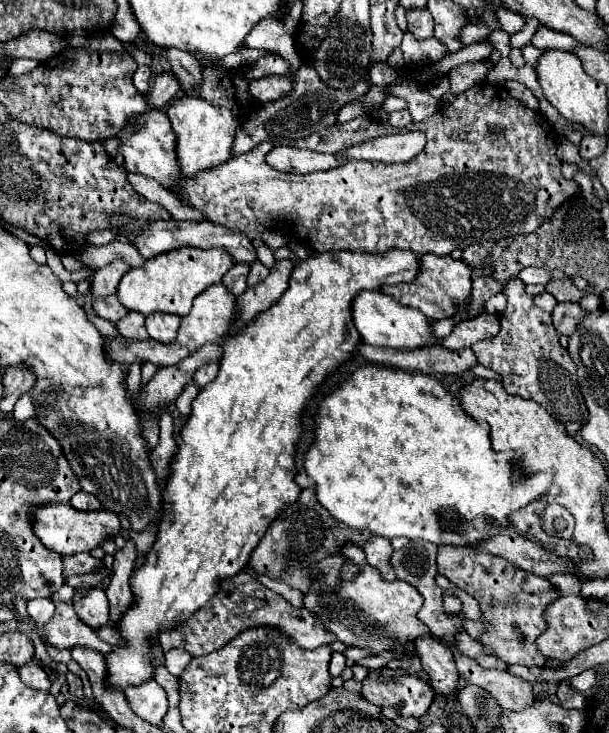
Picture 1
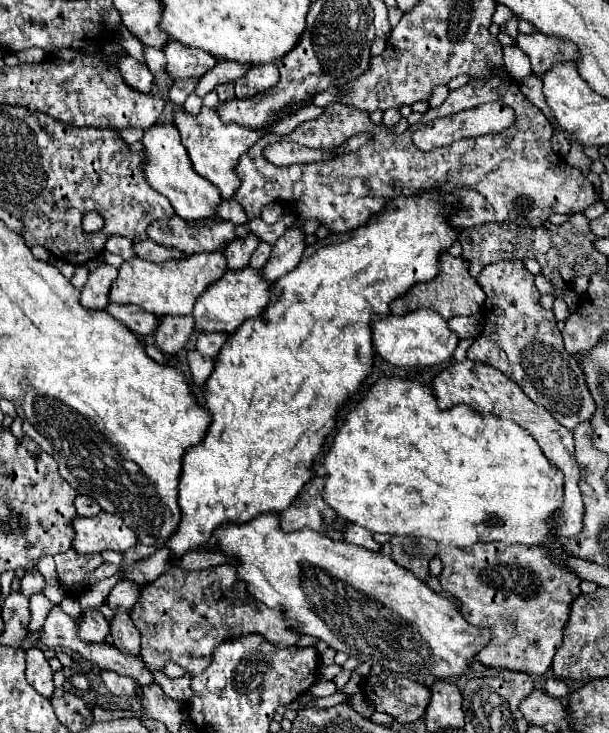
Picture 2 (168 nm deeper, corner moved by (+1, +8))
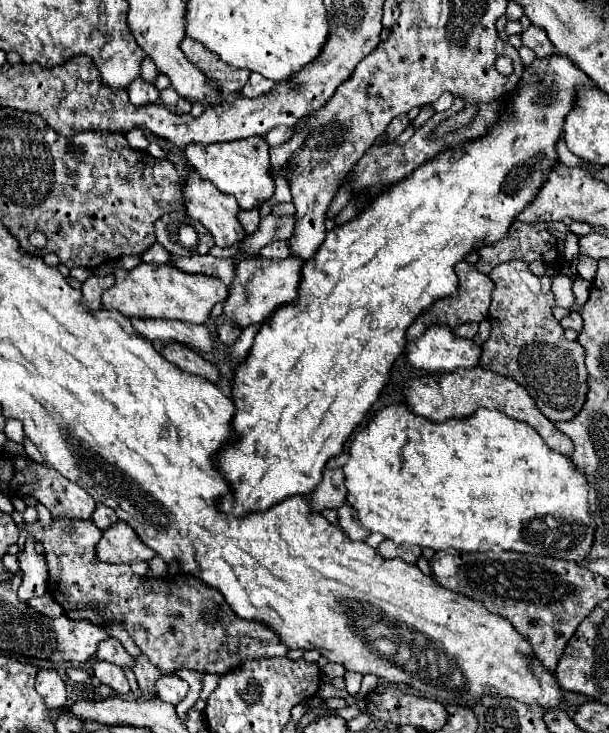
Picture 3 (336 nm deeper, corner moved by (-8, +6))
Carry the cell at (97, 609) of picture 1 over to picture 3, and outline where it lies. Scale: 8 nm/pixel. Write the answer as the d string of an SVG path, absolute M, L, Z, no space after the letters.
M109 637L107 641L99 643L99 649L97 649L97 657L103 659L103 661L109 661L113 665L119 665L119 667L131 667L135 665L135 659L121 647L121 643L113 637Z

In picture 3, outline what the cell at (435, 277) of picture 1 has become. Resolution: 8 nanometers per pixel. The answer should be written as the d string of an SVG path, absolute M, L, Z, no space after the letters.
M461 261L457 267L455 267L457 275L459 275L459 295L457 297L445 297L441 301L435 301L421 317L415 319L415 323L409 327L407 331L407 341L415 341L423 335L423 329L431 327L431 325L449 325L451 329L457 329L459 325L467 323L467 321L483 321L487 319L487 311L489 311L489 305L491 305L491 293L495 289L493 281L489 279L489 275L481 273L475 269L475 265L467 263L467 261Z

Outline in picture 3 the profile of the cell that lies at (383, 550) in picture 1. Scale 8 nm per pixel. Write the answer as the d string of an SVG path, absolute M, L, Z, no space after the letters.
M345 501L339 509L337 509L337 517L339 517L339 525L343 527L343 531L349 535L351 541L365 541L365 537L369 535L369 529L365 529L357 517L353 515L353 507Z

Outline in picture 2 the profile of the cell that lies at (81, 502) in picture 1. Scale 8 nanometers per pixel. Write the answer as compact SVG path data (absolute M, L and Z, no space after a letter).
M78 495L78 497L76 497L74 507L76 507L76 511L78 511L80 517L94 517L94 515L100 513L100 505L98 505L94 499L84 497L84 495Z

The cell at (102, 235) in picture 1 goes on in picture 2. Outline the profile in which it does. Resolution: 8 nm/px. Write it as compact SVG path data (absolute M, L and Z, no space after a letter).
M110 235L110 237L108 237L106 251L116 253L116 255L120 255L120 257L124 257L124 259L134 257L134 251L132 251L132 243L130 243L130 239L124 239L124 237L120 237L120 235Z

